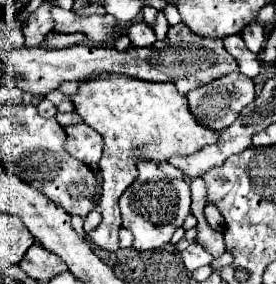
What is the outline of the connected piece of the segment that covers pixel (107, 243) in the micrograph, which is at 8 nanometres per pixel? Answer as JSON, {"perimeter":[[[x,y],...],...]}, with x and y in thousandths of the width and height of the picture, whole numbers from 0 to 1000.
{"perimeter":[[[428,257],[326,264],[283,299],[283,327],[254,342],[268,391],[312,440],[377,482],[377,546],[362,560],[370,673],[362,750],[370,785],[326,820],[333,856],[377,884],[428,884],[428,806],[442,799],[428,701],[493,630],[500,567],[601,567],[623,546],[696,546],[746,511],[790,496],[790,468],[710,433],[630,292],[543,292]]]}

